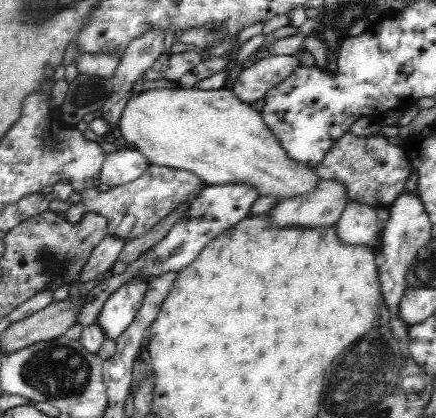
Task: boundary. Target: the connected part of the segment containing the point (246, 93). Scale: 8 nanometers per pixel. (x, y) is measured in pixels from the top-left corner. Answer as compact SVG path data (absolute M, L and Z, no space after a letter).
M295 54L271 56L259 60L252 67L243 68L234 81L232 92L243 103L252 104L287 79L301 65L300 57Z

